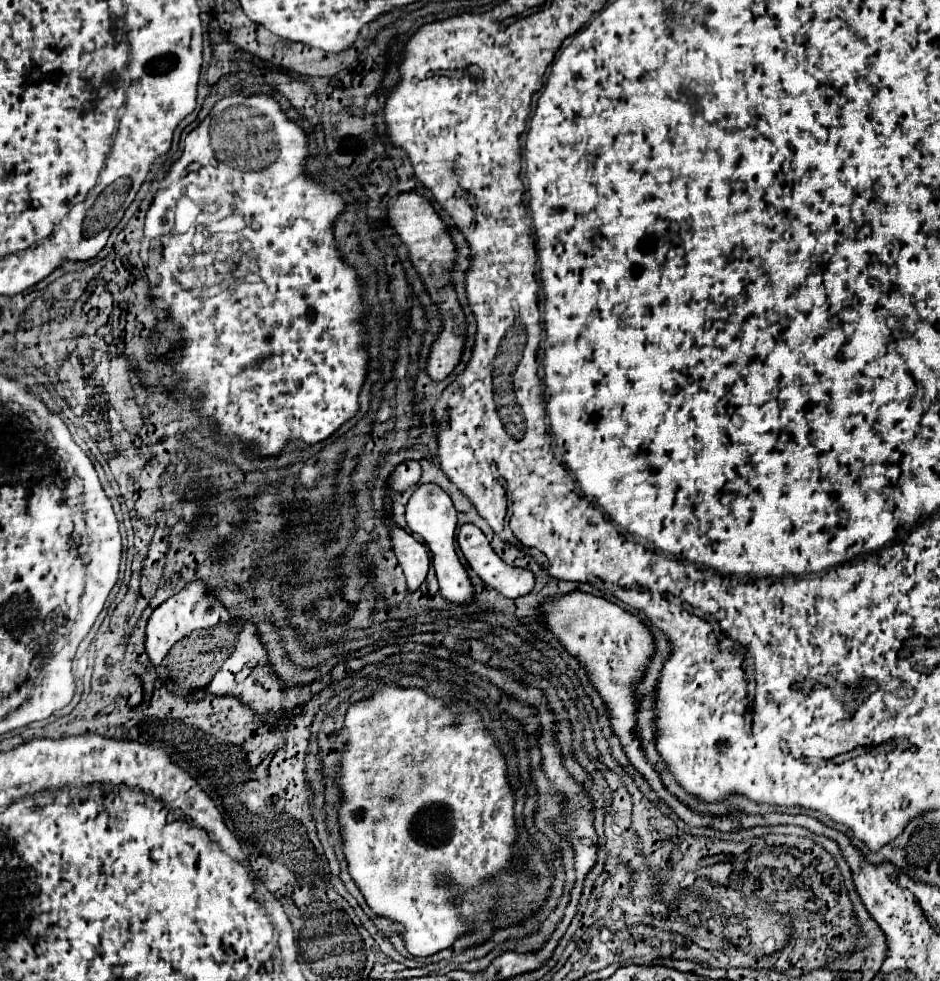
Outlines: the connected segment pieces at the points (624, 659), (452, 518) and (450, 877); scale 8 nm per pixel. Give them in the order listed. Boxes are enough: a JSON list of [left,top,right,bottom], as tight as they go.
[[542,591,744,831],[406,483,456,577],[338,683,526,957]]

